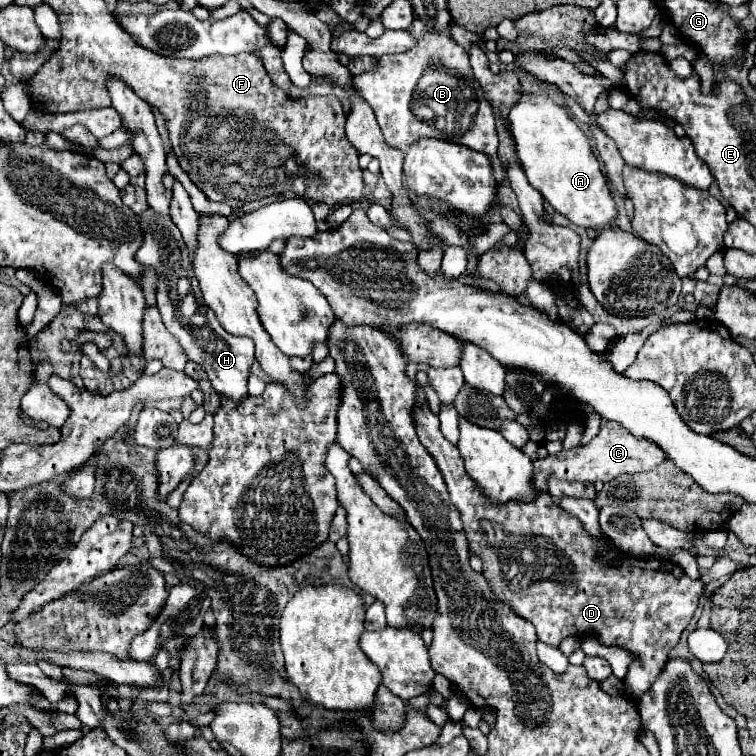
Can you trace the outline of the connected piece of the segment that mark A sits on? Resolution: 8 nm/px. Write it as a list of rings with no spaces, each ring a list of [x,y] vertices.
[[[524,94],[510,110],[510,126],[516,142],[516,154],[528,182],[556,212],[582,228],[618,228],[618,208],[610,186],[606,184],[606,174],[590,148],[588,136],[560,104],[548,96]]]

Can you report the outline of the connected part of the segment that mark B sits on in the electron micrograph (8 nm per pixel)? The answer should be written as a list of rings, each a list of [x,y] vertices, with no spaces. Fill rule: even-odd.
[[[430,32],[418,46],[404,54],[386,54],[378,58],[376,72],[354,76],[364,100],[372,106],[386,142],[406,154],[418,138],[438,138],[468,146],[492,156],[496,180],[502,184],[504,170],[498,160],[498,136],[492,106],[486,102],[480,84],[476,82],[468,54],[452,38],[442,32]]]

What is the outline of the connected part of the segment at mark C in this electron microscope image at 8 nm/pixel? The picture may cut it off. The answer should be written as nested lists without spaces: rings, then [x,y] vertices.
[[[604,422],[600,432],[592,438],[590,444],[578,446],[572,450],[562,450],[560,454],[534,460],[532,486],[538,492],[548,492],[546,486],[550,478],[562,478],[568,482],[596,482],[596,480],[610,482],[618,478],[620,474],[636,474],[636,472],[652,470],[664,460],[666,460],[666,454],[662,454],[662,450],[658,450],[654,442],[632,436],[620,422]]]

